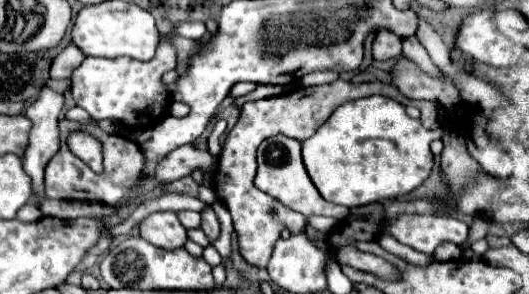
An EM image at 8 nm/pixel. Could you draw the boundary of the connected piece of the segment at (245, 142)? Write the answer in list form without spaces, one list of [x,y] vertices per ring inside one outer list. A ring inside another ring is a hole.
[[[337,79],[329,85],[301,87],[293,93],[285,93],[285,95],[269,97],[269,99],[259,99],[259,101],[247,101],[243,105],[237,125],[229,131],[227,139],[223,141],[219,165],[217,165],[217,171],[213,173],[213,189],[219,197],[219,201],[229,209],[229,213],[233,217],[235,233],[239,237],[239,249],[251,265],[265,267],[269,263],[273,245],[281,237],[283,229],[289,229],[291,233],[305,231],[305,217],[303,215],[285,207],[283,203],[279,203],[271,195],[265,195],[253,183],[255,173],[257,173],[255,153],[257,153],[257,147],[261,145],[261,141],[265,141],[267,137],[275,137],[275,135],[287,135],[287,137],[303,143],[331,117],[331,113],[339,105],[343,105],[345,101],[353,101],[353,99],[369,97],[369,95],[385,95],[385,97],[399,101],[401,105],[415,105],[421,111],[421,123],[425,129],[439,129],[443,125],[445,109],[439,103],[409,99],[409,97],[401,95],[399,89],[393,87],[391,83],[381,83],[381,81],[351,83],[351,81]],[[269,211],[275,211],[275,215],[271,215]]]

